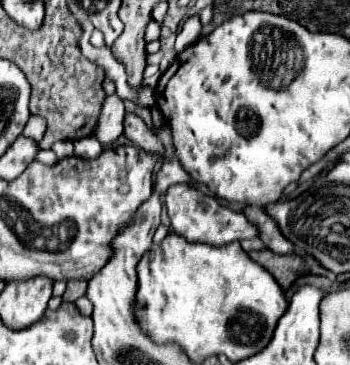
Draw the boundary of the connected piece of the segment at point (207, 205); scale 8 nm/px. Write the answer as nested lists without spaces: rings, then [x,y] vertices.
[[[174,184],[164,196],[168,216],[172,230],[180,236],[184,236],[190,242],[202,242],[202,244],[212,244],[212,246],[226,246],[236,240],[246,240],[246,238],[260,238],[260,230],[256,224],[252,224],[242,212],[234,212],[228,206],[218,204],[214,196],[206,196],[192,188],[190,184]]]

